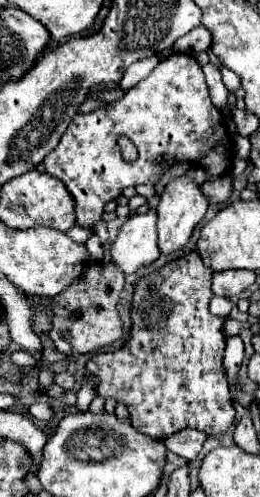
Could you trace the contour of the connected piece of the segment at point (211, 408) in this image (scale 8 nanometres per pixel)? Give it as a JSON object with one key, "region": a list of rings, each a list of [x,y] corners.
{"region":[[[189,253],[161,267],[147,279],[141,279],[133,295],[133,325],[129,341],[119,351],[99,353],[87,363],[87,371],[99,377],[99,395],[105,399],[113,397],[117,403],[123,401],[133,425],[137,425],[141,433],[149,433],[149,437],[167,439],[185,427],[199,429],[207,435],[221,435],[231,429],[235,421],[235,407],[223,369],[225,335],[221,329],[225,319],[209,311],[209,301],[213,297],[211,275],[213,273],[203,265],[201,257]]]}

